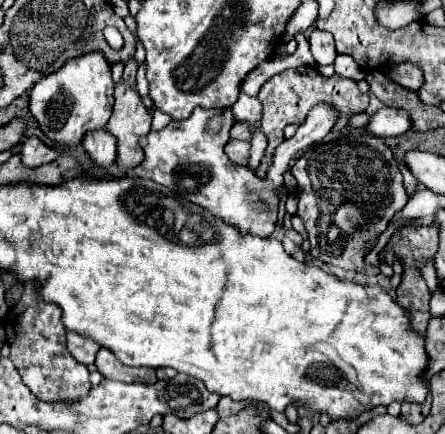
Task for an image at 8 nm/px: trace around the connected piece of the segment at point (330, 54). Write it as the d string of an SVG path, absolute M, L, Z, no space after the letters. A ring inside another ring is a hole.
M315 29L309 35L309 45L311 45L311 53L315 57L317 65L331 65L337 57L335 45L333 45L333 35L327 31L319 31Z

